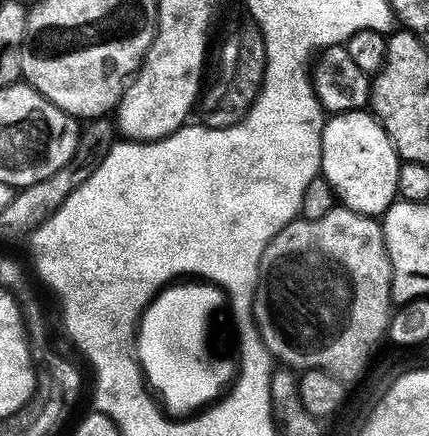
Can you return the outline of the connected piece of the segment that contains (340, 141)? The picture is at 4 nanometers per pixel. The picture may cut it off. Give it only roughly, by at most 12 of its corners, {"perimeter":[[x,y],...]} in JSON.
{"perimeter":[[374,115],[323,125],[338,203],[382,217],[401,161]]}

